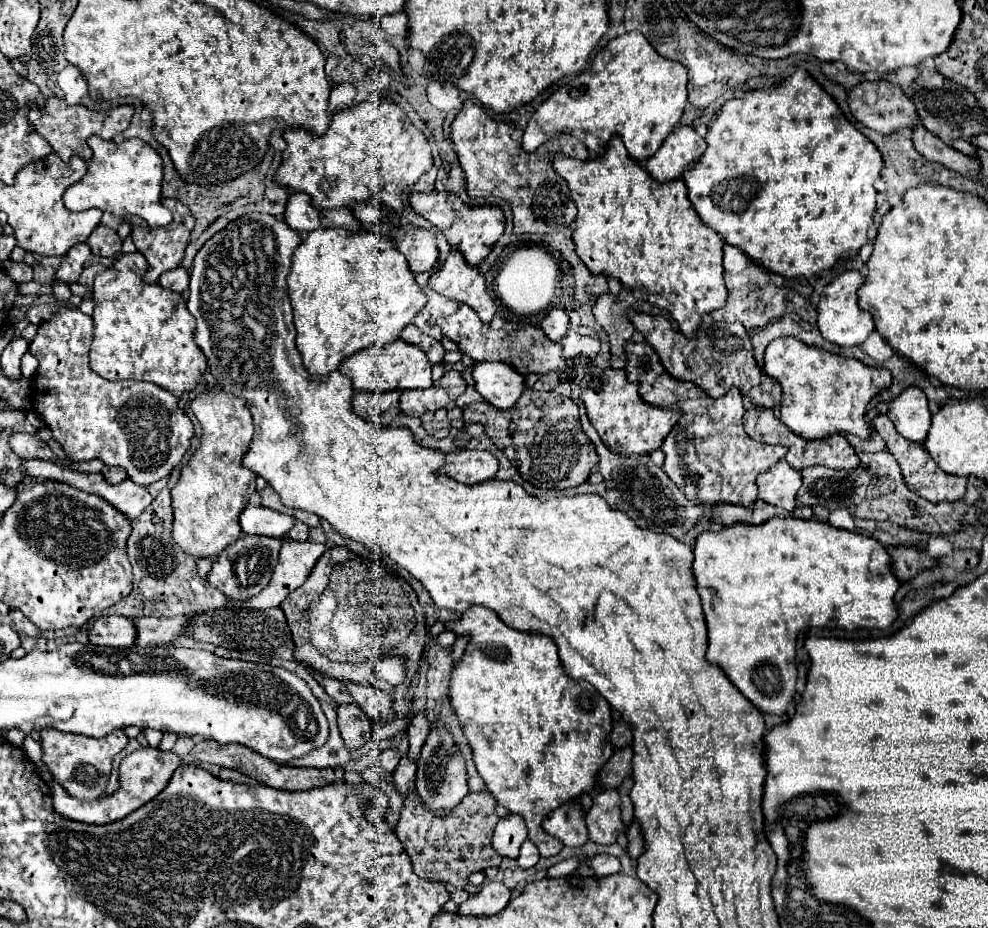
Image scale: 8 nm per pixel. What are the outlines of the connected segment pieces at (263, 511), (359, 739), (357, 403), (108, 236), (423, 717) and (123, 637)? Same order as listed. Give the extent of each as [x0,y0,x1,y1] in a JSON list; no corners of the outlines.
[[239,505,295,537],[337,703,371,749],[351,393,399,427],[87,225,123,257],[407,709,429,759],[89,615,137,647]]

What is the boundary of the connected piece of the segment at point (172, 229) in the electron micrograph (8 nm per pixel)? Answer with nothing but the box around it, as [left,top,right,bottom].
[131,199,195,283]

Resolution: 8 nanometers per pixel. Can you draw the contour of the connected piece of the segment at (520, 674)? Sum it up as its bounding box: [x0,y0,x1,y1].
[449,605,613,857]

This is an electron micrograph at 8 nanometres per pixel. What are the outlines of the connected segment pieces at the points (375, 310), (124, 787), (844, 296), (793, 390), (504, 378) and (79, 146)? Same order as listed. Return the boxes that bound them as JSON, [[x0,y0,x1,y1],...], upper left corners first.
[[287,229,427,377],[51,747,181,825],[817,271,875,349],[765,337,891,441],[473,363,525,409],[29,97,133,161]]

